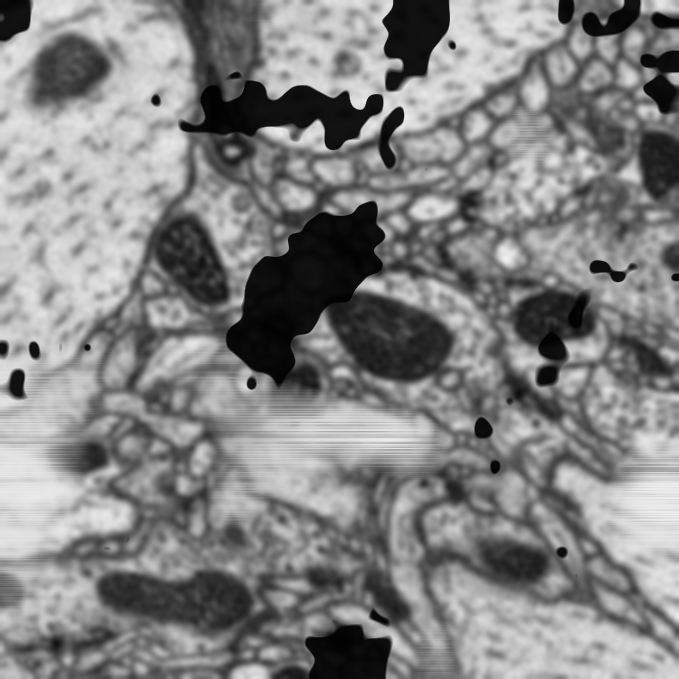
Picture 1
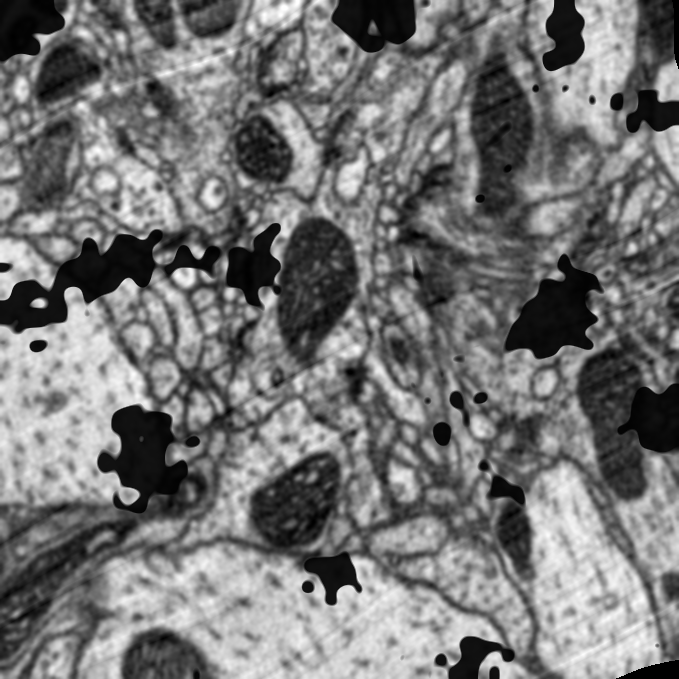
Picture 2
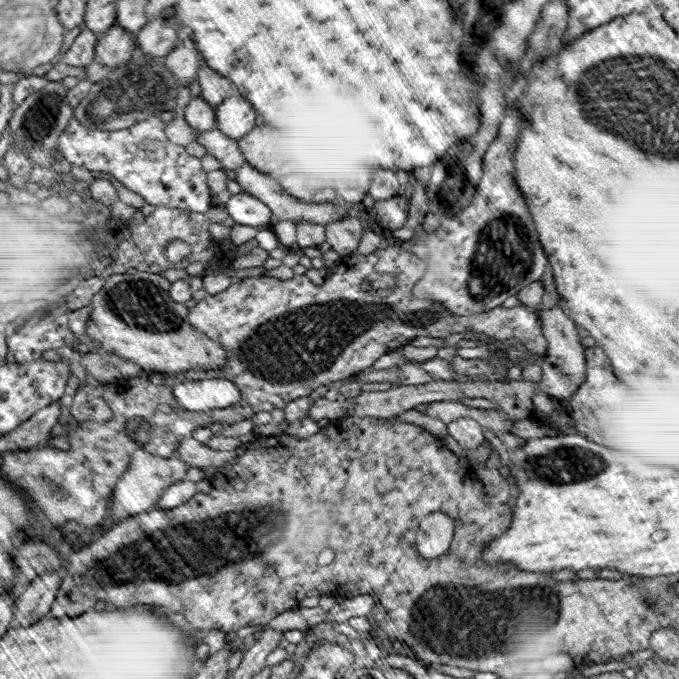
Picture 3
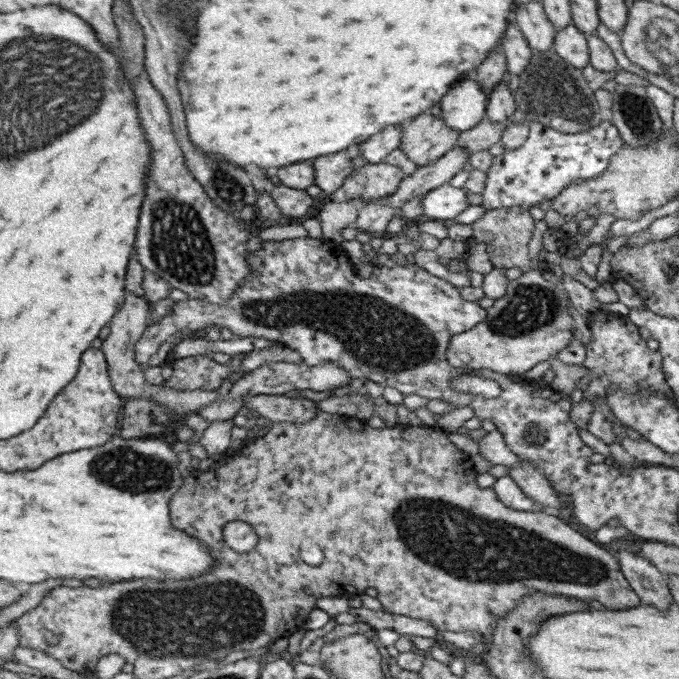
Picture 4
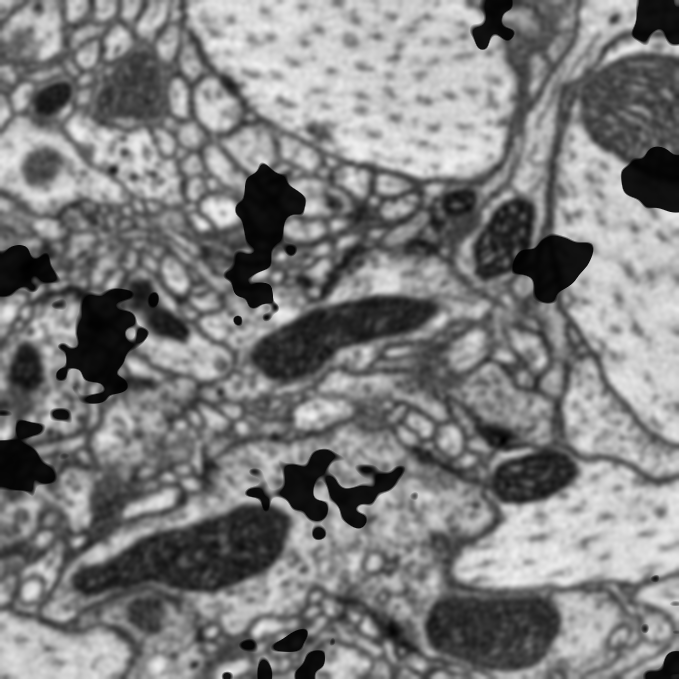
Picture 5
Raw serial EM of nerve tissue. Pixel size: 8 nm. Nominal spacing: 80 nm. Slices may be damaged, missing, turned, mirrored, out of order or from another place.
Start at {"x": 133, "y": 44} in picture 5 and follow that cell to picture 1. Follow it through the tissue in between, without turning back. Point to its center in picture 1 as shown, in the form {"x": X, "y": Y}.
{"x": 596, "y": 77}

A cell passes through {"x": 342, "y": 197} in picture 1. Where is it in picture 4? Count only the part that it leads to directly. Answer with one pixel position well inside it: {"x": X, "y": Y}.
{"x": 426, "y": 178}

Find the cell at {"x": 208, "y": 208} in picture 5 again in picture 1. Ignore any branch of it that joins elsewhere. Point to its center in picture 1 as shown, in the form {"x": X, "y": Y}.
{"x": 426, "y": 207}

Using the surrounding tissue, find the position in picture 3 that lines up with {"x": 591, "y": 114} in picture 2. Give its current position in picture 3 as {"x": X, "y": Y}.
{"x": 183, "y": 635}

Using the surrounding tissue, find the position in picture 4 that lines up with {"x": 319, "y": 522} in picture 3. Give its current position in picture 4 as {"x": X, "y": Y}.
{"x": 364, "y": 522}

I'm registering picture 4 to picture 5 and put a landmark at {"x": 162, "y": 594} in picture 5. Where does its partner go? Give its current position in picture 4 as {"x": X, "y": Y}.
{"x": 519, "y": 588}

